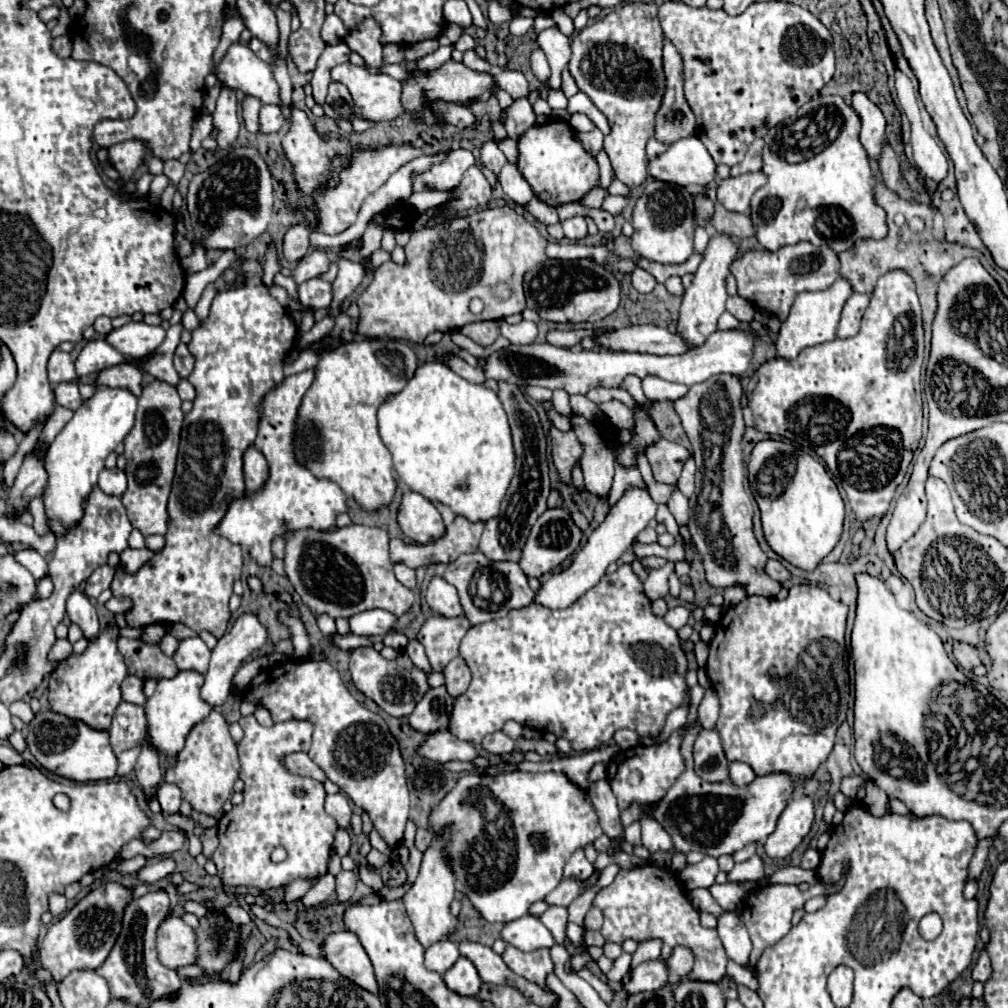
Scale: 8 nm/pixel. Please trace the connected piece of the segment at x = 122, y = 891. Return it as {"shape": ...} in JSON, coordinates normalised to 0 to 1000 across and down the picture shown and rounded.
{"shape":[[[103,874],[79,892],[60,914],[48,920],[40,939],[40,955],[52,965],[54,973],[60,975],[67,965],[75,961],[97,961],[109,947],[119,924],[123,902],[133,892],[133,882],[115,874]]]}

